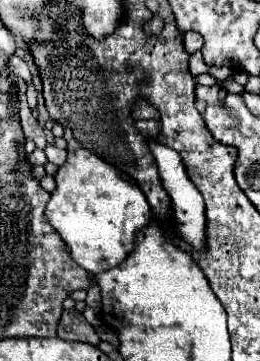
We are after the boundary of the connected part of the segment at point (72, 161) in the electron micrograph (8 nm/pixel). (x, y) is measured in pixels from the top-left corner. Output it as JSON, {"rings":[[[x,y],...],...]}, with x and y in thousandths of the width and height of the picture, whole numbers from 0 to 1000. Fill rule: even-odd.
{"rings":[[[308,410],[262,421],[254,454],[223,465],[215,526],[177,571],[177,604],[246,665],[277,720],[362,765],[492,715],[523,681],[523,648],[577,620],[585,587],[523,499]]]}

